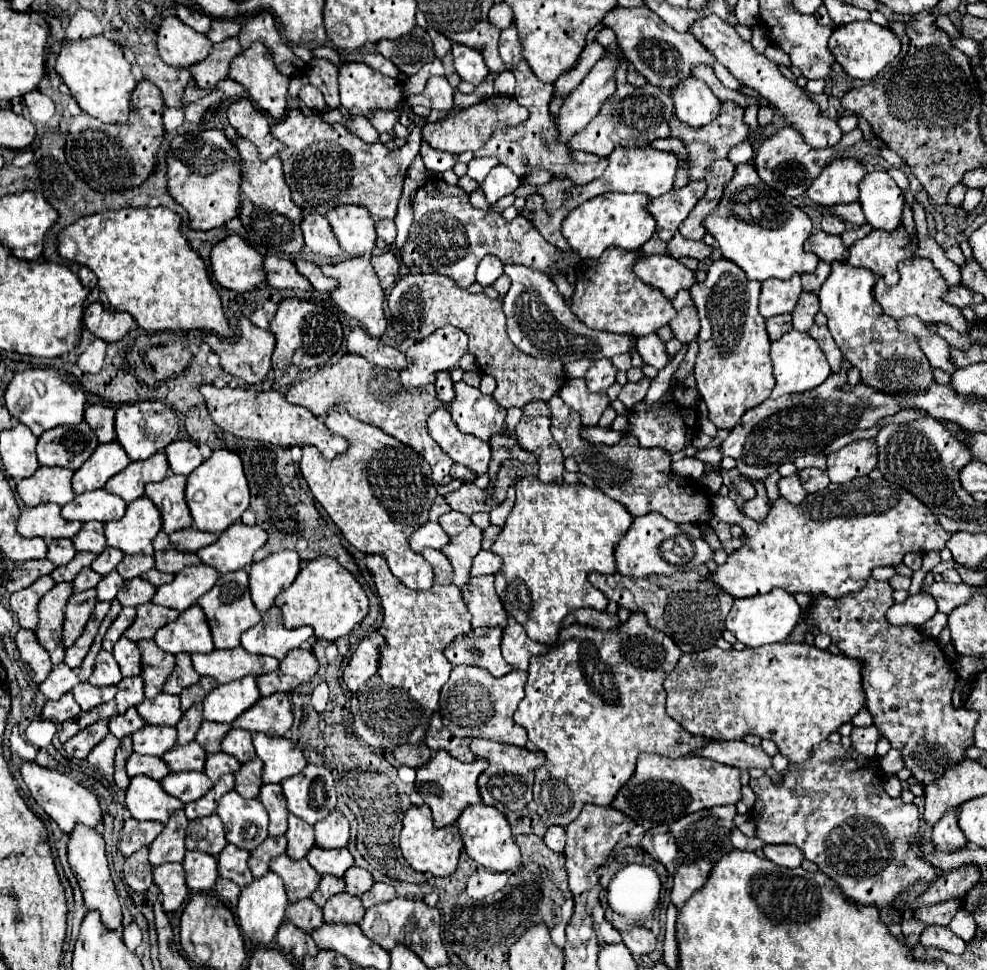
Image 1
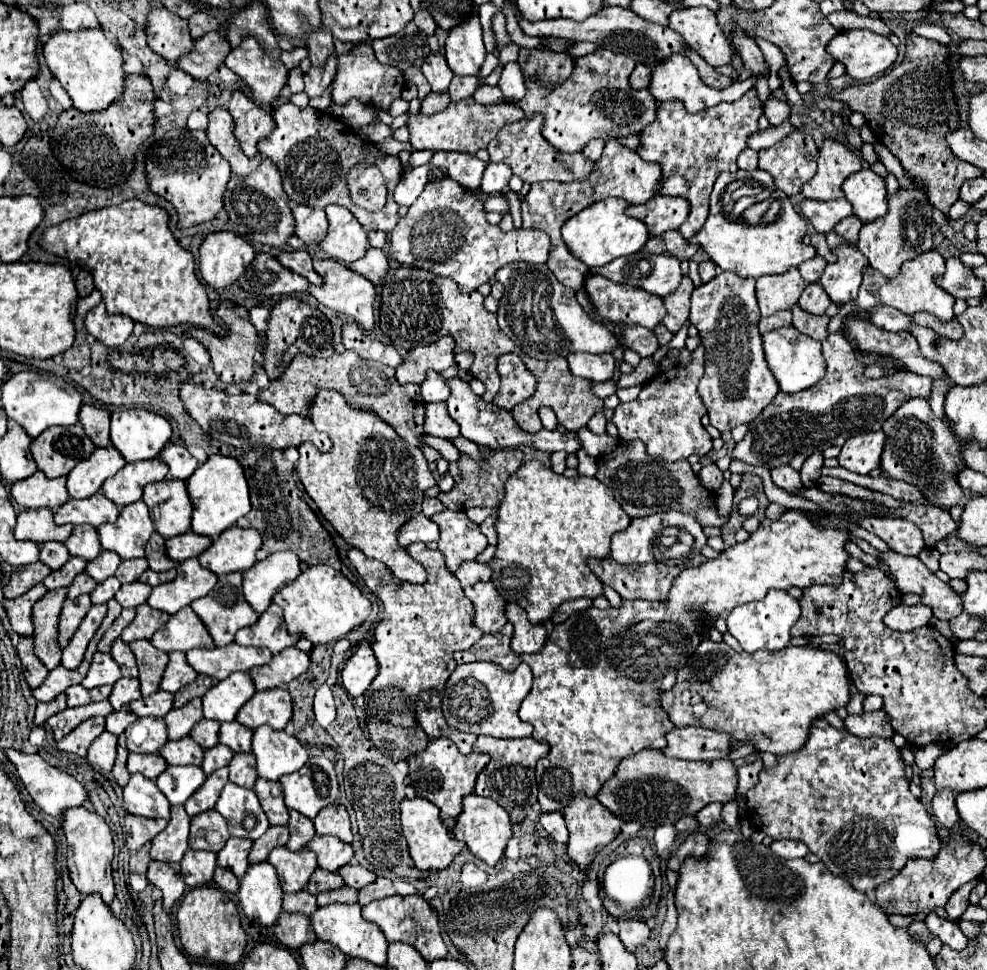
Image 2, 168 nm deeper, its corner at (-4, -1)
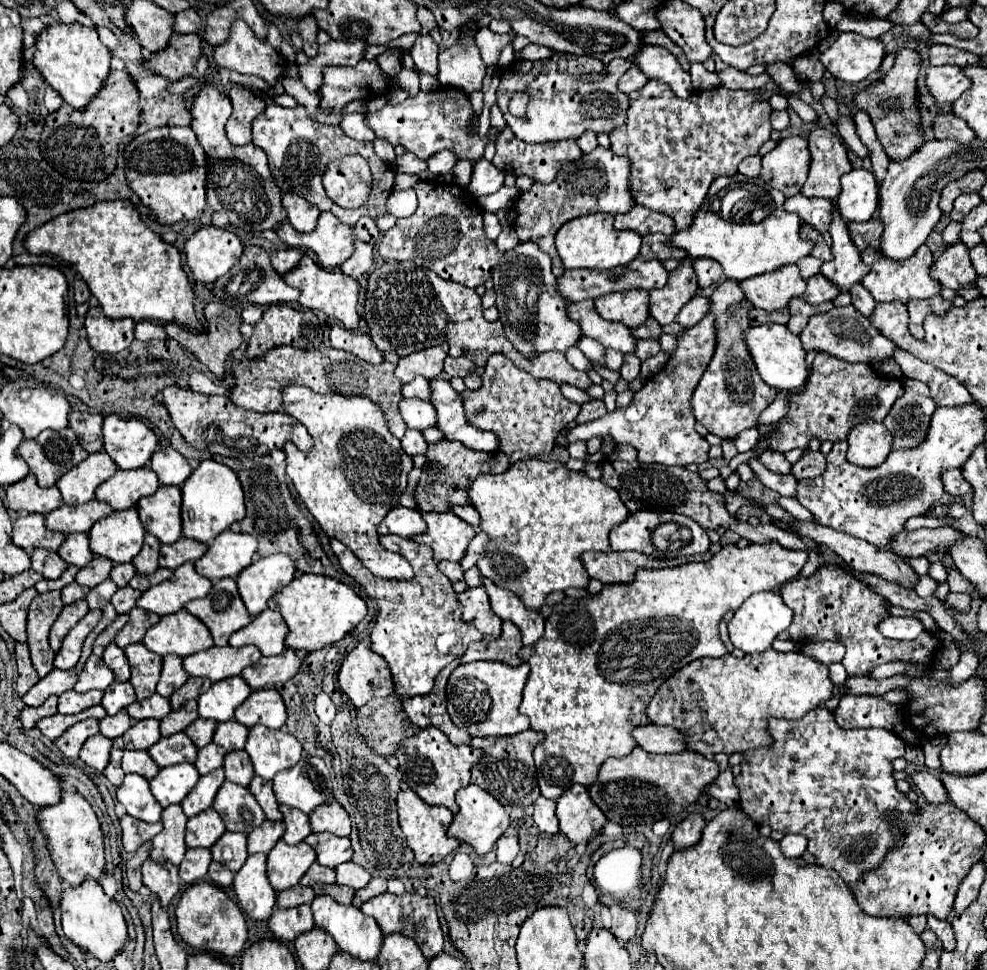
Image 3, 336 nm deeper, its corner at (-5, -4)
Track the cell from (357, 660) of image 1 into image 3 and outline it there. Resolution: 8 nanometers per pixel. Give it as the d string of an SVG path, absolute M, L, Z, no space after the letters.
M361 641L341 663L339 685L355 707L365 705L373 697L393 695L393 675L381 655L369 649L369 641Z

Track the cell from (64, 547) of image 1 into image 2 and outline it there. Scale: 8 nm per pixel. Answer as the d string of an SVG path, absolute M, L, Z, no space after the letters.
M48 542L40 544L40 562L50 566L52 570L62 568L70 558L70 552L66 550L66 544L62 542Z

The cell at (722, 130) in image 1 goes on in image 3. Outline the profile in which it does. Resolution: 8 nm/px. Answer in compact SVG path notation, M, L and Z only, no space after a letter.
M651 79L647 81L647 85L643 89L637 89L637 91L631 91L629 93L629 111L627 111L627 121L625 121L625 127L615 127L611 133L609 133L609 139L611 139L611 151L615 155L621 155L621 157L627 157L631 159L631 175L629 175L629 189L631 189L631 195L633 195L633 201L637 205L643 205L647 209L653 209L657 213L665 213L669 215L671 219L675 219L675 227L681 231L681 229L687 229L693 221L693 215L699 211L705 195L707 195L707 189L709 185L719 177L719 175L735 175L737 173L737 165L749 157L749 155L755 155L757 149L769 139L771 135L771 123L769 123L769 117L771 117L771 107L767 101L763 103L757 103L755 101L755 93L753 91L733 91L733 89L727 89L727 87L713 87L713 89L707 89L707 91L693 91L693 95L689 95L689 99L679 99L677 95L673 95L673 91L669 89L667 83L663 83L661 79Z

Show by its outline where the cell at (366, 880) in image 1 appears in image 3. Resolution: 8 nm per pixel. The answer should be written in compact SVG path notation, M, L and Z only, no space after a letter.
M353 861L341 863L335 871L337 871L337 883L349 885L353 889L361 889L371 881L371 875L361 865L355 865Z

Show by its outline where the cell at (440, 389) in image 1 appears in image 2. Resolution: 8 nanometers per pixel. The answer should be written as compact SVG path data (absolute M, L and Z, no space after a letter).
M428 372L422 386L424 402L446 402L448 400L448 384L438 372Z

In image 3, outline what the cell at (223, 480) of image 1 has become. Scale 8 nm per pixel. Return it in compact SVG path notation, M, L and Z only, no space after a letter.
M201 461L201 465L187 477L181 487L183 503L181 503L181 521L183 521L183 535L189 539L197 539L201 543L211 543L219 533L229 529L231 523L241 521L245 517L245 503L243 503L243 489L237 475L215 461Z

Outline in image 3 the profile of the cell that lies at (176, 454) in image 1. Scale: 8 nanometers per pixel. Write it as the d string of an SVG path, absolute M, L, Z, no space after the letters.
M173 447L157 449L153 453L151 463L149 463L149 469L157 473L161 485L183 485L185 479L191 475L191 467L187 459L179 455Z

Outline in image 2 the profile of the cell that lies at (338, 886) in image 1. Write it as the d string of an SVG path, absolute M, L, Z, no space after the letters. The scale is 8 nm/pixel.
M316 868L316 872L312 874L306 890L316 896L320 892L330 892L330 890L336 890L336 888L342 888L342 886L344 886L344 880L342 880L340 874Z

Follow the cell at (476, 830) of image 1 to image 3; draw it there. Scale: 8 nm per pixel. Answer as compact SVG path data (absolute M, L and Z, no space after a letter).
M469 783L461 791L457 791L455 799L457 799L459 811L453 815L453 821L449 825L449 837L455 837L459 841L469 843L479 855L489 853L491 847L495 845L495 841L509 827L509 815L505 811L505 807L493 795L489 795L481 787L475 787L473 783Z

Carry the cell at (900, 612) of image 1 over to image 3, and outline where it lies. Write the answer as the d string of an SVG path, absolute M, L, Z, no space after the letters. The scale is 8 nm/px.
M887 617L879 623L879 631L889 639L911 641L923 633L923 625L917 617Z

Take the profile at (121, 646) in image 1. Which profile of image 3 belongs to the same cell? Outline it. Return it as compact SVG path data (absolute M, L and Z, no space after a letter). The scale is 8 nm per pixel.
M109 643L103 653L103 661L115 673L115 681L129 681L129 677L131 677L129 661L121 647L117 647L115 643Z

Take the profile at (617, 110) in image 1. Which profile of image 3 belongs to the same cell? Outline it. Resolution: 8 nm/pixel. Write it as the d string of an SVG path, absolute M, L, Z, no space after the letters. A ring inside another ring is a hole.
M553 53L549 59L541 61L519 61L517 65L509 65L501 69L501 81L497 87L497 105L513 129L515 137L525 143L547 143L561 139L577 139L585 131L609 133L613 127L621 127L627 117L629 97L617 91L619 77L633 65L629 59L613 59L607 65L609 75L603 81L587 83L583 81L583 73L601 71L603 63L593 57L579 57L567 53ZM515 91L527 91L529 103L525 117L513 117L507 109L509 97Z

